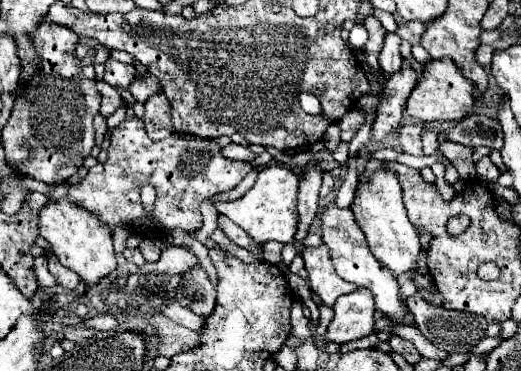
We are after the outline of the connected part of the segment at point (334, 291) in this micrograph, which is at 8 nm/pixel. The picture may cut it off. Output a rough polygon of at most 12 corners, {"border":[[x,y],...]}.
{"border":[[303,248],[309,286],[325,306],[357,286],[337,276],[329,248]]}

